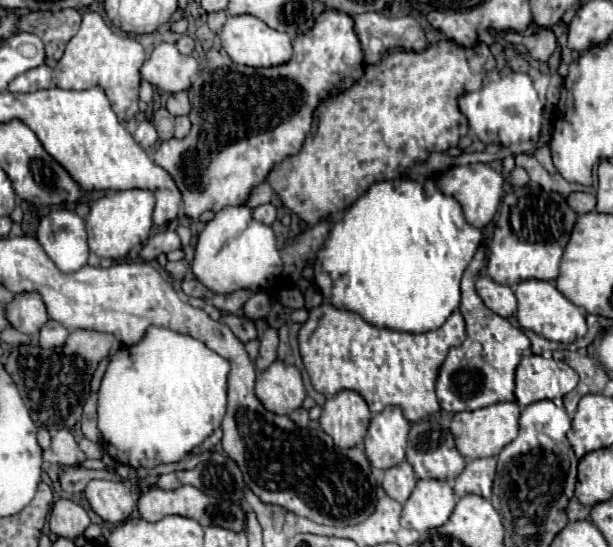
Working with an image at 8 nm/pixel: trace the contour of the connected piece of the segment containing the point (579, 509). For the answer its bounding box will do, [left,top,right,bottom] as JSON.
[566,498,590,522]

